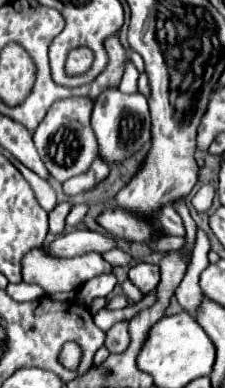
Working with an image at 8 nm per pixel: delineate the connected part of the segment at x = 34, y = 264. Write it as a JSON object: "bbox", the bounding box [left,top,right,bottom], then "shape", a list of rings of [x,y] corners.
{"bbox":[22,247,112,293],"shape":[[[38,247],[38,249],[32,249],[30,253],[26,253],[26,257],[22,257],[22,279],[26,283],[40,285],[46,293],[76,291],[86,281],[90,281],[92,277],[104,275],[104,273],[112,273],[112,265],[106,263],[100,253],[86,253],[86,255],[80,255],[80,257],[62,259],[62,257],[54,257],[52,253],[48,253],[46,247]]]}

